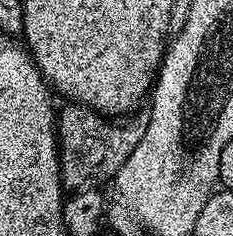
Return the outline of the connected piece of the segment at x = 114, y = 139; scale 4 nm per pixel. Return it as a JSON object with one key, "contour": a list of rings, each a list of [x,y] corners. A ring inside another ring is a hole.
{"contour":[[[75,101],[69,102],[68,107],[59,108],[55,116],[56,121],[56,145],[60,152],[60,181],[65,192],[82,191],[86,187],[99,184],[99,179],[111,180],[120,166],[134,153],[138,141],[142,141],[142,133],[146,133],[148,116],[144,113],[132,113],[127,117],[120,117],[113,121],[105,117],[99,111],[85,107]]]}

